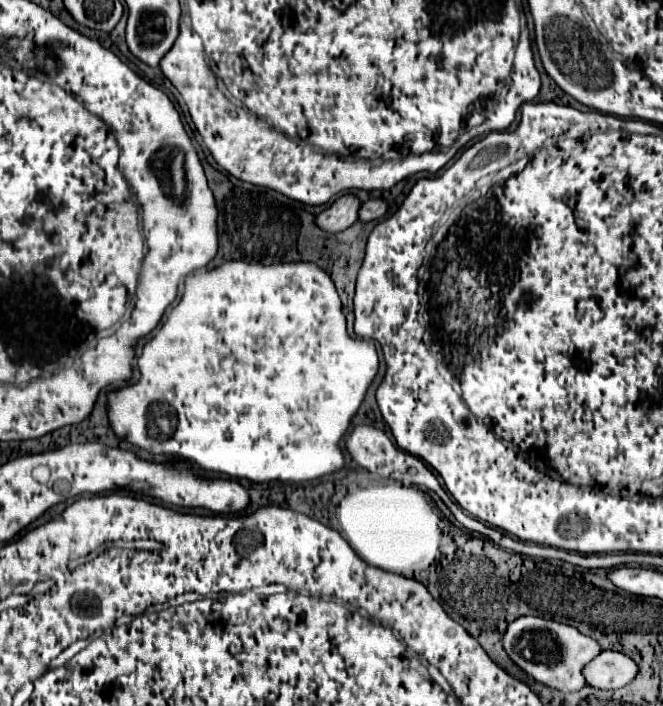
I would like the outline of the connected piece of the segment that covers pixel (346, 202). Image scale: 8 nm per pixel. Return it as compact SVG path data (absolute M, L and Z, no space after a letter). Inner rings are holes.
M347 193L347 195L341 195L335 203L331 203L325 211L321 211L317 215L315 223L323 231L339 233L339 231L345 231L347 227L351 227L359 219L359 209L361 209L359 197Z

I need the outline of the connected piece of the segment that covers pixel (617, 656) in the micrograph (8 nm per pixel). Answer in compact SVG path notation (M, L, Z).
M603 651L585 669L587 685L597 689L621 689L639 675L639 665L619 651Z

